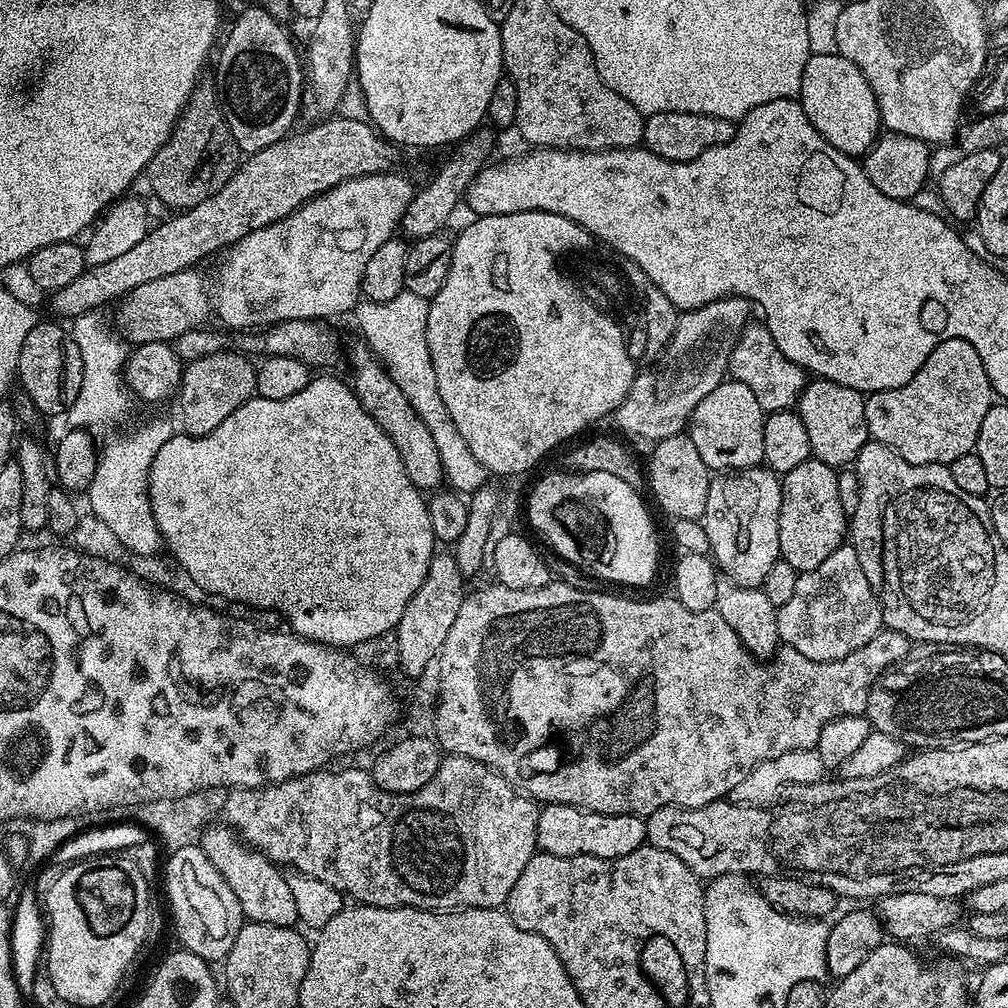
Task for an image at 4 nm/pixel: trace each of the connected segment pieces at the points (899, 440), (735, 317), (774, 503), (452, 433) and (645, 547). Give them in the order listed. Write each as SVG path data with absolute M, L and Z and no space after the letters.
M950 338L930 350L918 374L906 386L871 393L864 409L871 439L890 446L911 464L947 466L975 449L982 418L993 403L990 378L978 350L962 338Z
M727 296L726 298L715 300L704 306L698 306L697 308L690 308L680 312L678 322L674 326L674 334L669 338L668 343L665 344L663 352L655 357L656 364L650 365L649 368L641 367L639 371L637 371L635 378L632 380L630 390L626 394L626 398L615 410L614 421L616 420L617 426L625 432L625 437L641 436L642 438L650 438L651 440L659 441L670 438L671 435L683 433L685 429L687 429L688 421L692 418L694 406L698 406L698 402L702 402L702 398L706 398L706 394L710 394L710 390L714 390L714 386L724 383L726 377L729 375L728 359L730 358L730 354L734 350L738 338L743 334L745 328L747 328L750 323L748 308L750 309L750 302L746 298L742 298L741 296Z
M767 466L728 470L723 474L716 474L711 477L706 508L702 517L710 556L717 569L738 586L761 587L770 566L774 566L774 562L780 559L778 514L782 506L781 483L781 477Z
M405 290L390 298L390 302L361 299L354 309L354 317L364 335L361 336L363 343L372 349L376 359L388 369L392 381L398 390L402 390L402 394L406 394L406 402L414 406L418 418L426 422L426 430L430 430L430 438L434 440L434 446L438 446L438 458L444 467L447 487L460 494L471 494L485 487L486 470L478 458L470 454L466 438L458 434L458 426L454 426L454 418L450 418L442 402L442 394L438 394L438 378L434 378L434 366L430 362L430 350L426 342L428 306L429 301Z
M556 470L549 476L544 476L532 488L532 493L528 496L528 520L536 527L536 532L544 536L544 540L561 556L564 560L569 560L572 564L581 564L584 568L589 568L596 576L601 576L604 580L613 580L616 584L648 584L656 576L656 563L660 560L660 544L656 541L656 528L652 525L652 516L648 513L648 508L644 505L643 495L639 491L631 489L621 478L606 473L574 473L563 470Z

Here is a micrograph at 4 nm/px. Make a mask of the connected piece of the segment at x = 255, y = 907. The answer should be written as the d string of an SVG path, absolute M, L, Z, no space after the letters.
M239 836L232 839L232 844L216 844L216 856L210 857L210 862L214 862L214 870L226 878L226 886L234 890L234 898L238 898L238 906L242 906L245 921L287 928L299 921L288 876L280 873L283 871L263 854L249 848Z

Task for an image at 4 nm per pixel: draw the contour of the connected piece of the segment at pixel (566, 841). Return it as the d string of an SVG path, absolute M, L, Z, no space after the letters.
M546 804L538 814L536 846L541 852L559 856L597 856L598 858L622 858L634 850L645 847L648 835L645 817L630 814L598 814L565 804Z

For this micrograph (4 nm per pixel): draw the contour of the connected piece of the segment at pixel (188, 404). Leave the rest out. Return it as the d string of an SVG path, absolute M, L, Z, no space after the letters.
M223 350L214 354L206 354L205 357L184 364L178 401L180 400L180 424L184 427L181 429L187 435L205 436L210 434L210 430L216 429L225 418L230 418L230 414L234 414L234 410L238 410L238 406L242 406L247 400L252 399L256 390L256 370L253 361L250 362L247 358L249 359L247 355L241 354L239 351Z

